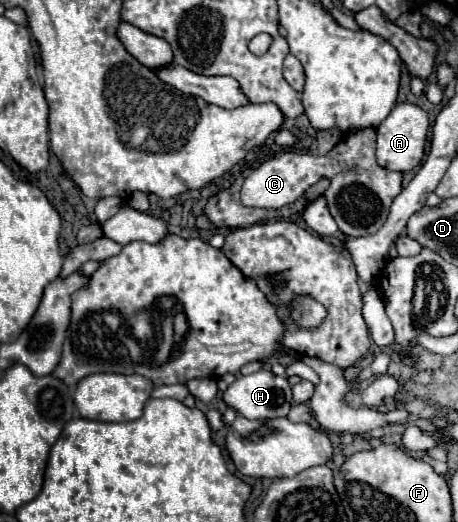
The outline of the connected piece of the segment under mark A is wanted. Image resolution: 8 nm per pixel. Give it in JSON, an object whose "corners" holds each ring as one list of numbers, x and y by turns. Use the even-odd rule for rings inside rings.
{"corners":[[398,103,392,113,376,127,378,131,378,149,376,149,376,161,388,169,388,171,412,171,416,165,420,165,426,149,426,135,428,135,428,113,412,103]]}

